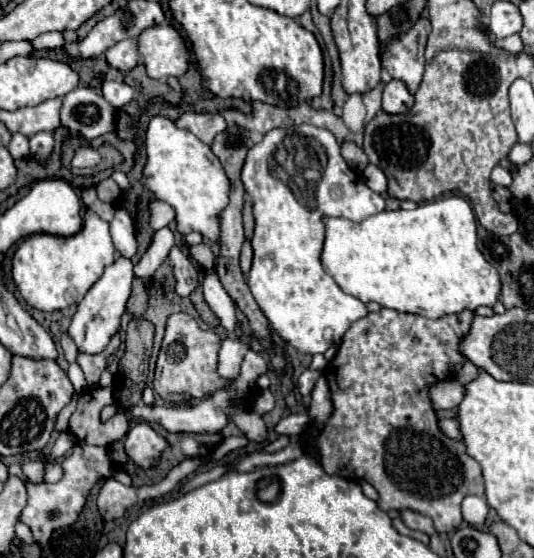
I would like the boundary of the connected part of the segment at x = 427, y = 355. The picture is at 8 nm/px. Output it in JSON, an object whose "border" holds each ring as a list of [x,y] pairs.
{"border":[[[381,308],[377,314],[369,312],[365,318],[353,322],[343,336],[335,358],[325,368],[333,412],[323,428],[317,428],[311,422],[301,434],[303,450],[321,460],[321,466],[327,474],[341,478],[355,478],[357,474],[357,480],[365,480],[377,490],[377,504],[381,510],[415,510],[433,518],[437,532],[451,532],[461,526],[461,500],[467,494],[485,496],[479,462],[475,462],[475,458],[471,458],[465,448],[463,466],[459,458],[461,440],[451,440],[439,430],[437,410],[433,408],[429,396],[433,384],[447,380],[449,372],[457,372],[467,362],[467,358],[459,350],[459,342],[469,334],[471,318],[471,310],[443,316],[439,320],[429,320],[423,316]]]}

